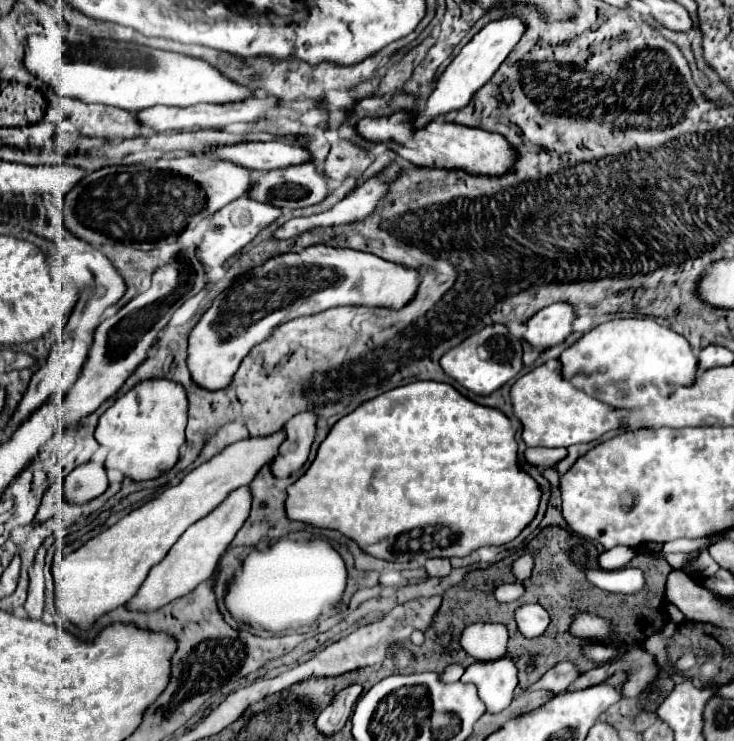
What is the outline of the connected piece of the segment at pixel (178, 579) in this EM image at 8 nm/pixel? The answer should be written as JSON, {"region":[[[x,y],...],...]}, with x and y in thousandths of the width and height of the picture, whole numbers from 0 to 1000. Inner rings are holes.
{"region":[[[339,655],[323,657],[285,695],[279,695],[277,700],[263,706],[263,711],[257,711],[252,717],[252,722],[236,735],[230,749],[203,771],[203,776],[200,776],[198,787],[189,792],[187,803],[173,814],[173,822],[195,825],[195,827],[214,825],[214,822],[225,819],[228,814],[233,814],[236,808],[255,803],[271,787],[282,784],[290,776],[290,771],[298,760],[298,752],[307,746],[307,741],[315,735],[320,719],[331,711],[334,700],[339,698],[342,679],[345,679],[342,657]]]}

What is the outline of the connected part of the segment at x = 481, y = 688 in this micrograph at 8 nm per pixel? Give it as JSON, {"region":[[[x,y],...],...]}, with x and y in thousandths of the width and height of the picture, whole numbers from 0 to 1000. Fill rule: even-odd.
{"region":[[[683,887],[674,892],[647,892],[634,903],[628,922],[644,922],[650,927],[655,946],[663,951],[663,962],[680,962],[688,954],[693,954],[699,943],[699,933],[704,924],[704,900],[693,887]]]}

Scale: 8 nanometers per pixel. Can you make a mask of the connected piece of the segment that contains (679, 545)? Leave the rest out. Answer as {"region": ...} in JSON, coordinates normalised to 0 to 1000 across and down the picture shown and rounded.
{"region":[[[963,722],[963,725],[955,725],[955,727],[920,727],[920,730],[906,733],[903,744],[906,746],[944,746],[944,744],[963,738],[974,725],[977,722]]]}

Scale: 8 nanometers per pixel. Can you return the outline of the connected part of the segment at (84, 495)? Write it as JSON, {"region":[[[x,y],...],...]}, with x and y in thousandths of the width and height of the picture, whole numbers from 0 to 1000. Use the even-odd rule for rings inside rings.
{"region":[[[119,622],[108,628],[102,636],[97,636],[89,646],[89,671],[94,679],[110,682],[119,679],[138,665],[143,665],[149,649],[146,649],[146,633],[140,625]]]}

